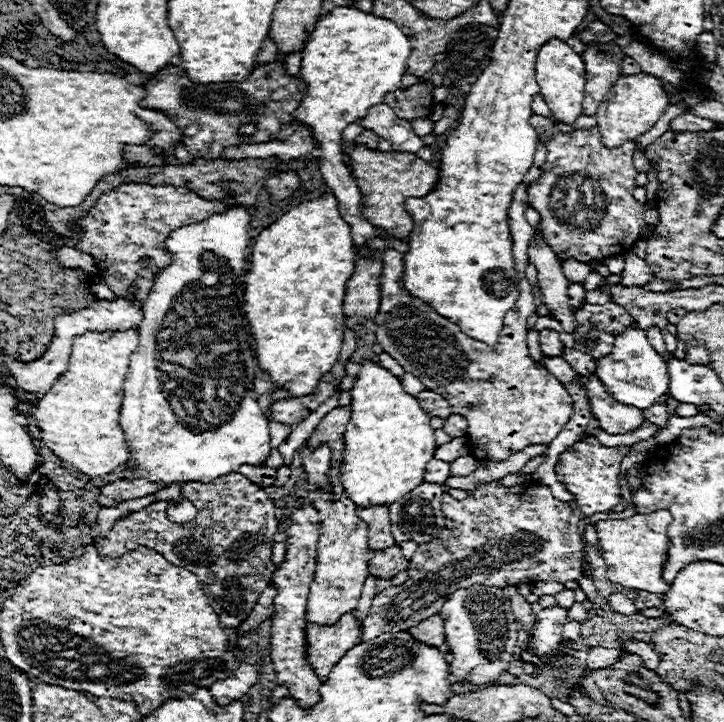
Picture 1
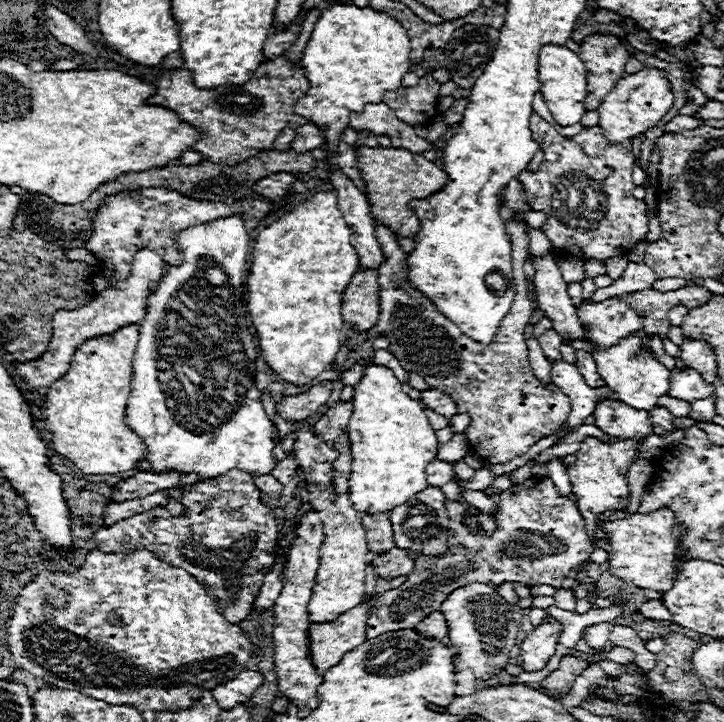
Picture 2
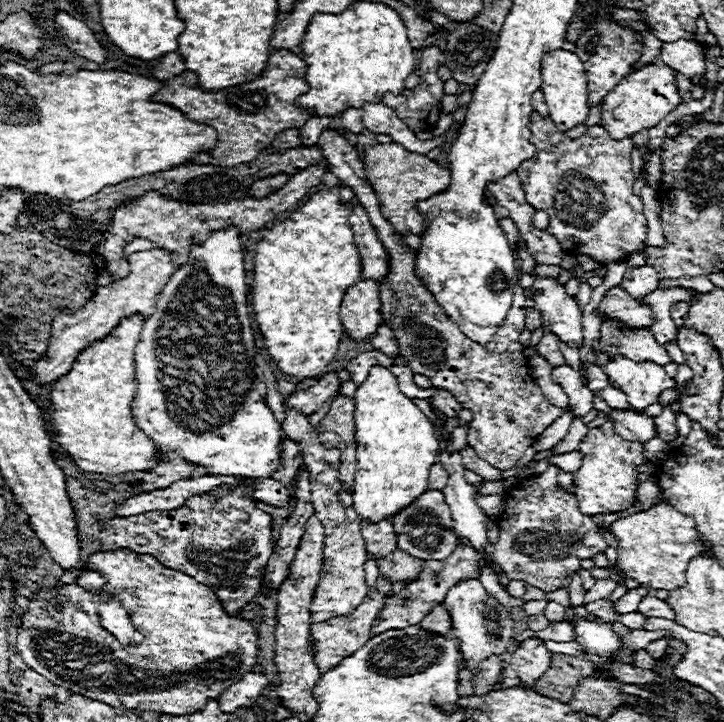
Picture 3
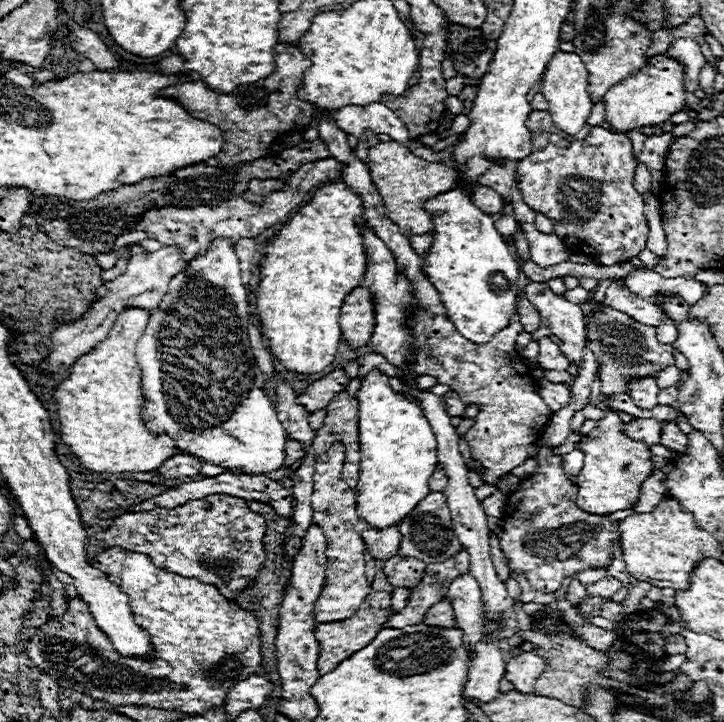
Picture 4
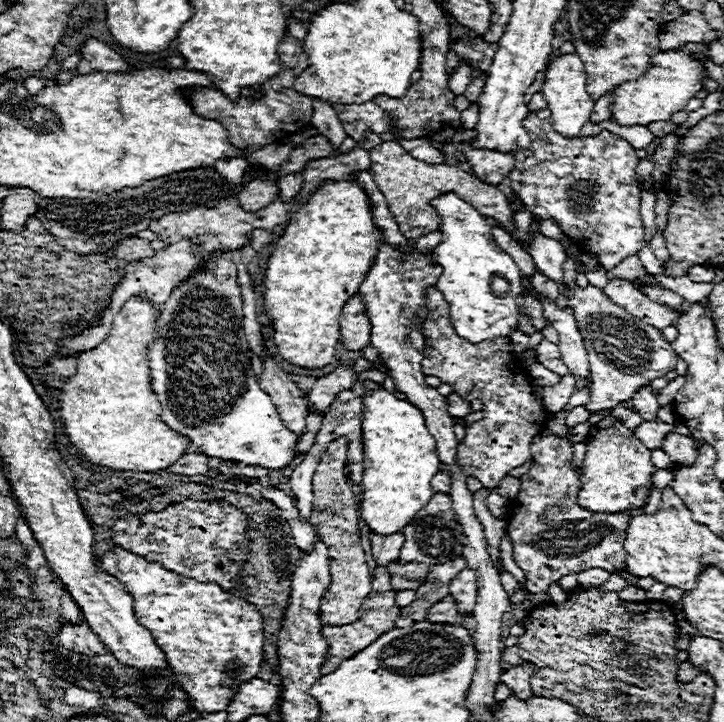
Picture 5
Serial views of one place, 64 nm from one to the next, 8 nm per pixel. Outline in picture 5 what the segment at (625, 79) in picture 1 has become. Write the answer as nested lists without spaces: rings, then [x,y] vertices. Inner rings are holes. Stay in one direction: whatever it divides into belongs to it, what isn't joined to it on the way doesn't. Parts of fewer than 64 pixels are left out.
[[[668,50],[660,52],[658,56],[652,58],[650,68],[638,78],[624,82],[616,86],[612,94],[612,120],[620,126],[646,126],[650,122],[660,122],[660,120],[670,120],[674,112],[684,110],[690,98],[694,98],[704,86],[702,86],[702,72],[706,68],[702,66],[702,60],[692,60],[686,56],[682,50]]]

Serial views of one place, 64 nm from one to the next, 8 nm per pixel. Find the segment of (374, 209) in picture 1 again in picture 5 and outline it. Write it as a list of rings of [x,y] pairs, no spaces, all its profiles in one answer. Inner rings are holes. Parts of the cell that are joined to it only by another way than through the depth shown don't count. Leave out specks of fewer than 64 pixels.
[[[398,142],[378,144],[370,152],[370,160],[372,160],[370,172],[374,176],[374,182],[378,184],[380,192],[384,194],[384,198],[388,202],[388,210],[392,212],[392,218],[400,226],[400,232],[408,240],[416,240],[418,236],[434,232],[438,228],[438,214],[434,212],[434,208],[430,208],[430,200],[434,200],[446,192],[456,192],[466,202],[470,202],[474,208],[478,208],[478,212],[494,218],[502,228],[508,230],[508,234],[512,234],[514,218],[512,218],[510,202],[506,200],[506,196],[498,188],[480,182],[476,176],[460,170],[458,166],[428,164],[428,162],[416,160]]]

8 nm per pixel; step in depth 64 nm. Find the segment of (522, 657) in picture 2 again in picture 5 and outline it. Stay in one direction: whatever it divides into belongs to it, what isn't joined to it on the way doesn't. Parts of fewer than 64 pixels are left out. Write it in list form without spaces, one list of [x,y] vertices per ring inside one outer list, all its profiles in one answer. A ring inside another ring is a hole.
[[[524,660],[522,664],[504,670],[502,682],[506,682],[506,686],[512,690],[512,694],[516,694],[522,700],[528,700],[532,696],[532,690],[530,690],[530,676],[532,674],[534,674],[534,664]]]

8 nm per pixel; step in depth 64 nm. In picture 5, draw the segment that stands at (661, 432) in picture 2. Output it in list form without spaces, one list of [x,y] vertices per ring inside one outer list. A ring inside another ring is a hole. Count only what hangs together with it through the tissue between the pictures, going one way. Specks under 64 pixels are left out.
[[[670,432],[662,442],[662,450],[674,464],[690,464],[690,460],[694,460],[694,440],[690,436]]]

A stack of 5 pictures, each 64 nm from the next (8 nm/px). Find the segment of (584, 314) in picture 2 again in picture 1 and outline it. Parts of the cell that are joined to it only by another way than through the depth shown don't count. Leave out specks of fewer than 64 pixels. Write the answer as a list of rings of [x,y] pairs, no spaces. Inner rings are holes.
[[[606,302],[602,306],[584,304],[574,312],[574,320],[574,348],[590,354],[594,360],[608,356],[614,348],[616,336],[634,324],[630,314],[614,302]]]

